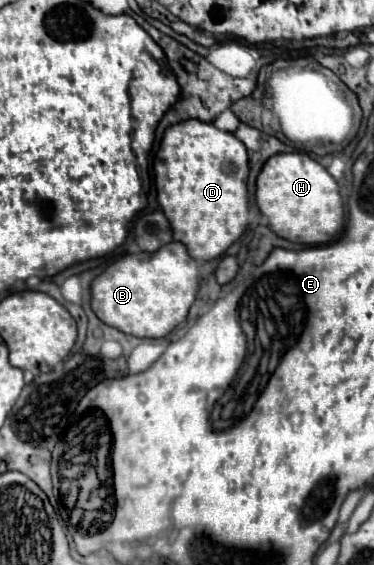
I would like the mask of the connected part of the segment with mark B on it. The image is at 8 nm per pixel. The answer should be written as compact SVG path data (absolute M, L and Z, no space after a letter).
M178 241L154 253L126 255L92 281L92 311L110 327L142 339L166 337L188 317L200 285L198 265Z

